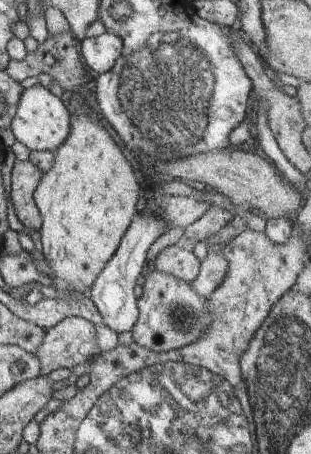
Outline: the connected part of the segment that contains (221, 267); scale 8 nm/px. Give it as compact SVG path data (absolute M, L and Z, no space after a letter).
M208 250L204 261L201 262L200 271L190 286L196 290L199 296L208 300L214 291L220 287L220 284L225 281L228 270L229 263L223 253Z

